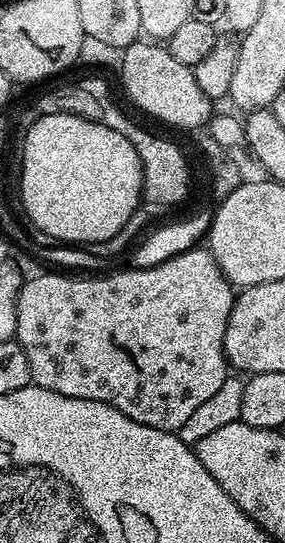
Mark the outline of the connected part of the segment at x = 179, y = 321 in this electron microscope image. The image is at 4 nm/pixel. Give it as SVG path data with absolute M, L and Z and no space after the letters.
M208 247L189 248L183 254L172 256L167 262L157 264L154 268L130 267L129 272L117 272L114 276L108 274L85 274L56 276L56 271L49 270L46 276L33 276L24 281L21 292L17 296L17 335L23 354L27 354L27 362L31 366L31 378L43 390L55 390L55 394L63 394L67 398L87 398L95 402L110 404L115 410L127 414L135 422L143 422L143 426L151 426L155 430L177 432L187 422L189 415L202 402L207 402L223 382L230 379L231 365L225 359L225 335L227 322L231 318L231 310L235 299L234 285L229 283L221 267L215 262Z

